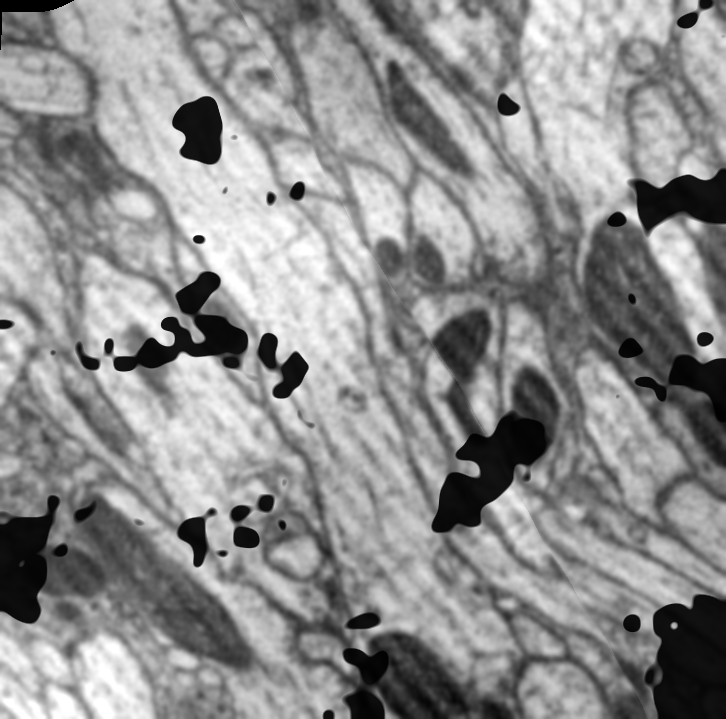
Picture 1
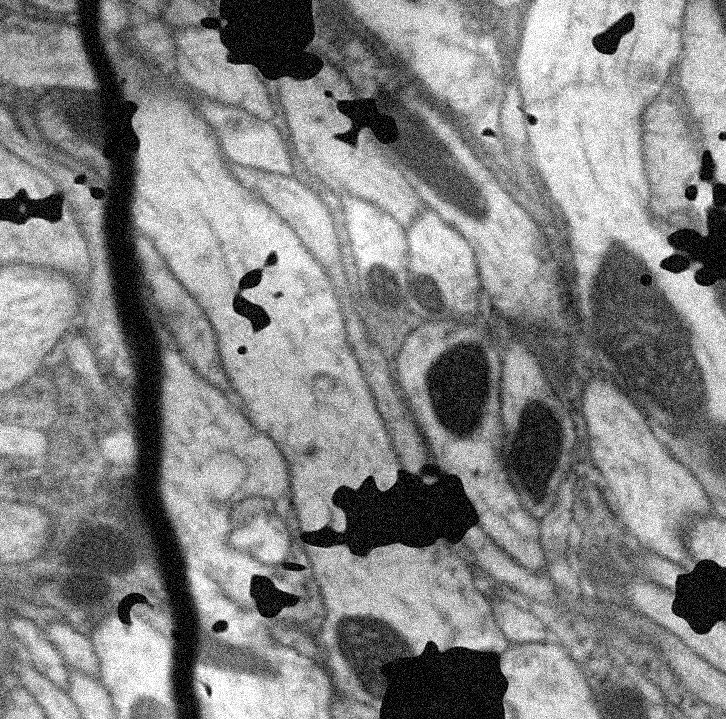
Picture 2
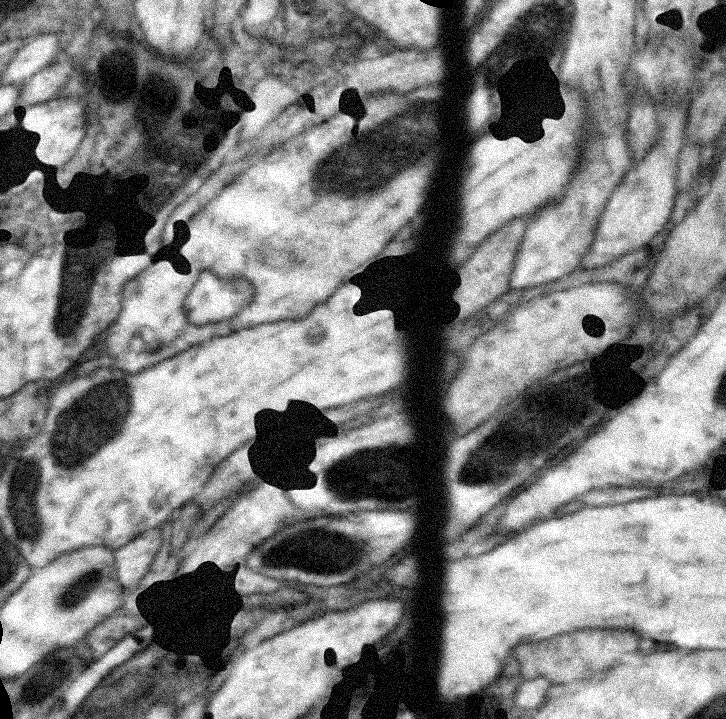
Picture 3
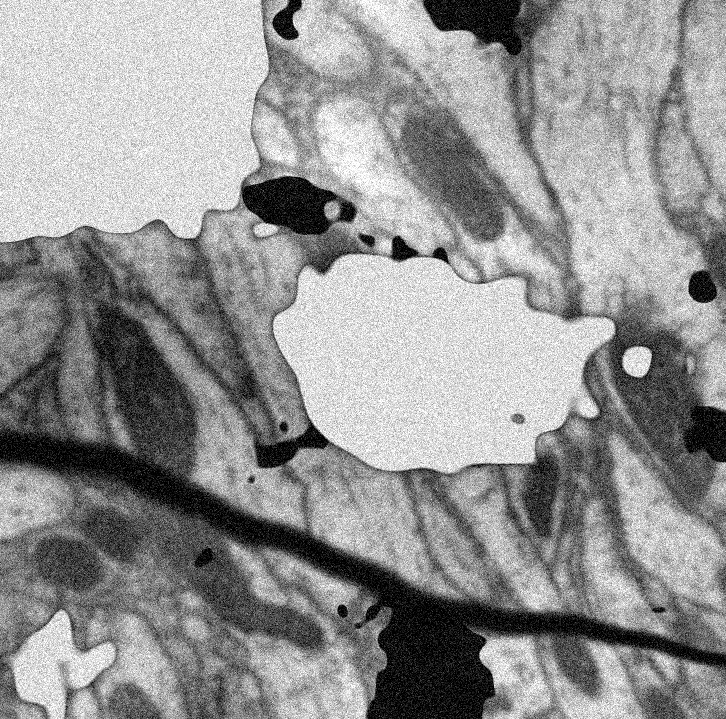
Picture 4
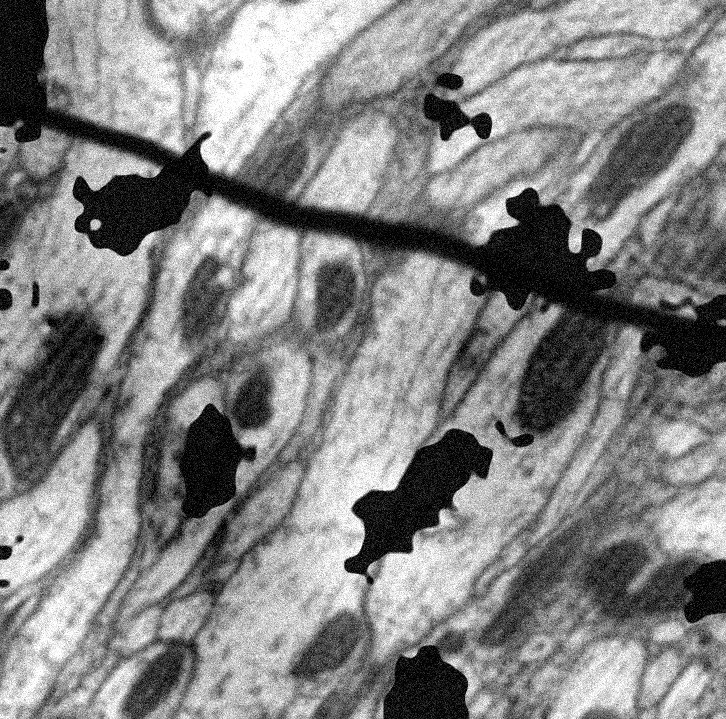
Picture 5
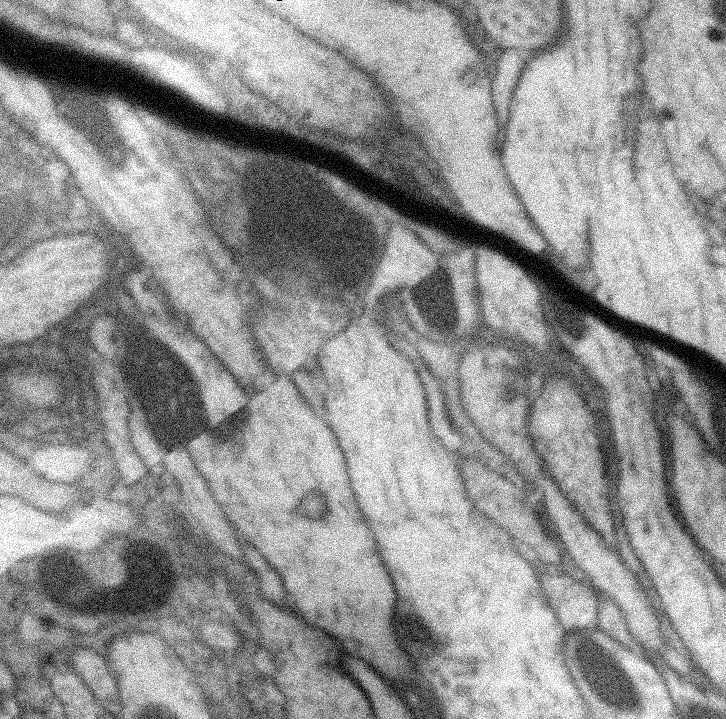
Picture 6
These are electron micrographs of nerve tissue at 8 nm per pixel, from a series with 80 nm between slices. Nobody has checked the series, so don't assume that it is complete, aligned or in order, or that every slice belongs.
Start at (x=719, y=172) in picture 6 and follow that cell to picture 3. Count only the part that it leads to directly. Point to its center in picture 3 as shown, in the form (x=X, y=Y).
(x=571, y=656)

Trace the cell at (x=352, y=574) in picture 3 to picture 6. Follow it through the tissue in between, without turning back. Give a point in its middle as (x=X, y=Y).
(x=564, y=432)

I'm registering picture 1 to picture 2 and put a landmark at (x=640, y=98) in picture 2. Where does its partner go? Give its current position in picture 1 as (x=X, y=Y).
(x=635, y=77)

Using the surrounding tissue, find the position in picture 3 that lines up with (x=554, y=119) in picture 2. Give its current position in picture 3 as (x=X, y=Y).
(x=603, y=535)

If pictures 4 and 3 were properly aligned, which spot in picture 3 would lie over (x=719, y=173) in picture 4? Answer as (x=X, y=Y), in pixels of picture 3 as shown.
(x=571, y=698)

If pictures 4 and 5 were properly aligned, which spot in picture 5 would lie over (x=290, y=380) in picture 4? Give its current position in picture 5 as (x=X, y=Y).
(x=437, y=338)

